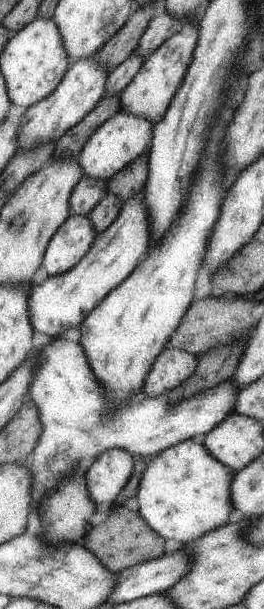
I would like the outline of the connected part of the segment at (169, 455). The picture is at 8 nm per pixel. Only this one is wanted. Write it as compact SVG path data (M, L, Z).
M186 440L164 450L147 463L136 496L139 512L150 527L166 540L177 540L186 545L230 524L229 516L234 508L234 476L234 472L215 459L204 443Z

